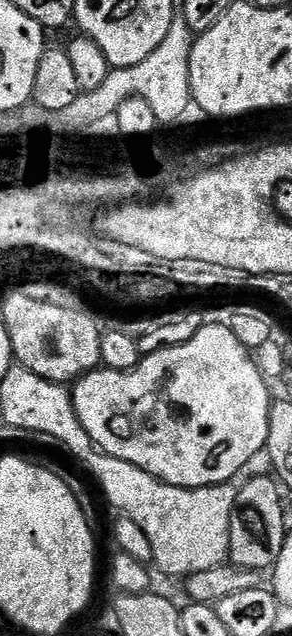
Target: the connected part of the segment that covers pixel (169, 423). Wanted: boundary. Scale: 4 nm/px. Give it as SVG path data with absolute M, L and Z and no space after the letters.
M205 323L184 345L175 345L169 349L159 349L157 353L149 353L141 356L140 362L132 369L110 369L101 367L87 373L85 377L75 382L71 390L72 405L76 408L78 419L82 423L85 431L92 437L95 445L103 449L111 457L122 459L150 475L154 475L158 480L170 483L174 487L183 489L201 489L211 485L227 485L235 482L236 476L255 459L256 456L265 452L268 444L268 432L270 431L270 411L274 404L274 397L268 394L269 382L263 373L260 372L259 365L256 364L253 354L245 345L236 338L234 331L230 331L226 326L219 323Z

